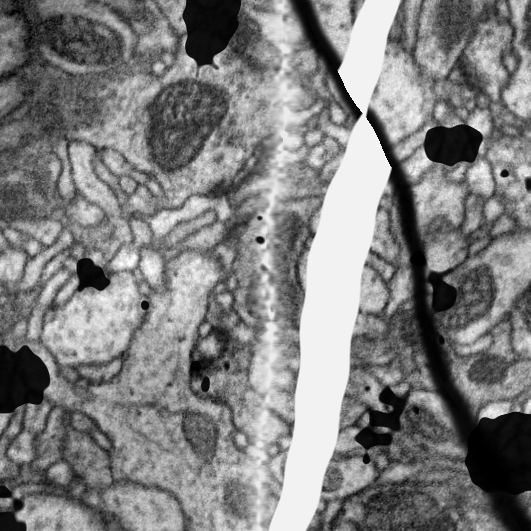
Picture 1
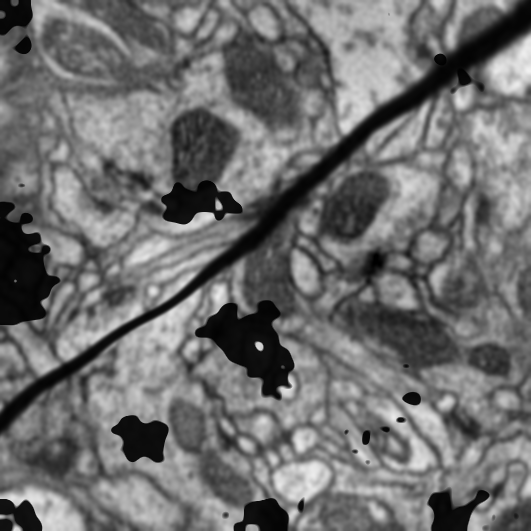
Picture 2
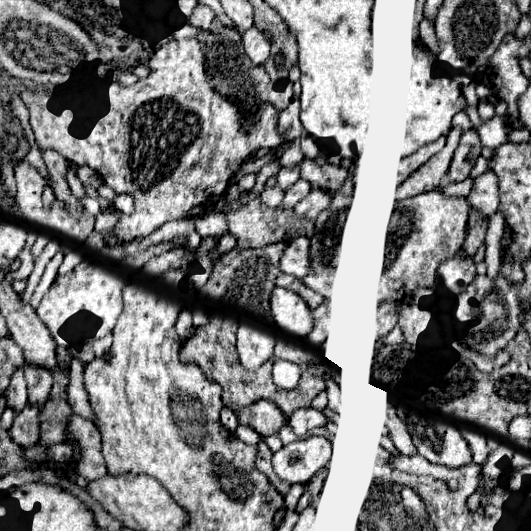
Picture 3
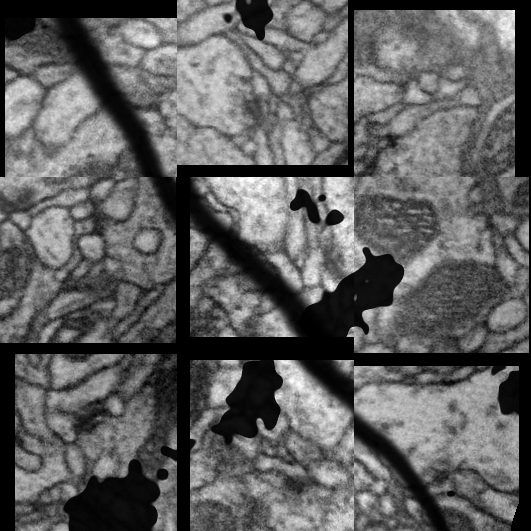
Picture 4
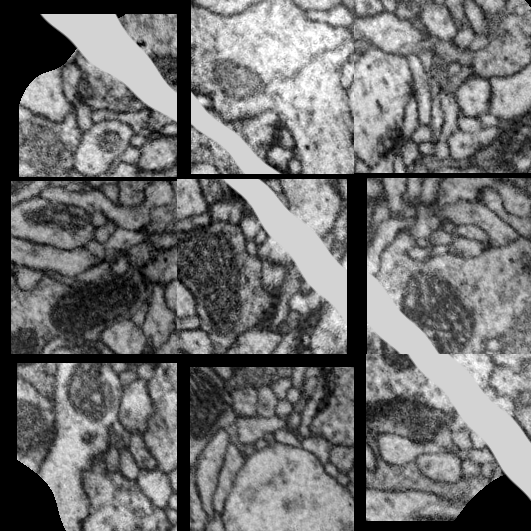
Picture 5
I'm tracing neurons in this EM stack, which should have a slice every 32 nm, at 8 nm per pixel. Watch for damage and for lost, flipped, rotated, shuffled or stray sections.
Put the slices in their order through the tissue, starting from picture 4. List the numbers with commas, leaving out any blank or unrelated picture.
4, 2, 3, 5, 1

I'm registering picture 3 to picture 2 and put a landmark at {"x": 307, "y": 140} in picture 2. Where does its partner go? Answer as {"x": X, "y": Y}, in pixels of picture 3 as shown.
{"x": 268, "y": 133}

